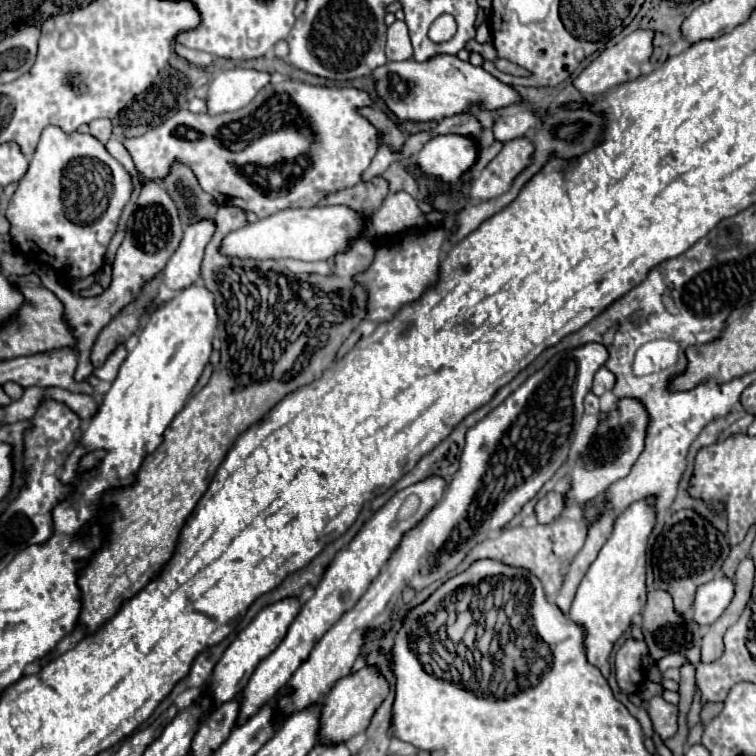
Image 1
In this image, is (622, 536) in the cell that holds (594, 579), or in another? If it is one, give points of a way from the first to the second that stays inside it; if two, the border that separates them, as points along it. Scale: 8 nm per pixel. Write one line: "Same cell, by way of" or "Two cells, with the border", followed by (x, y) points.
Same cell, by way of (608, 557)

